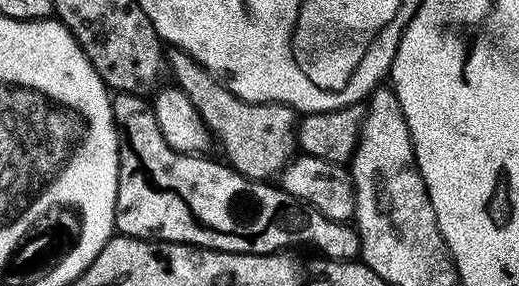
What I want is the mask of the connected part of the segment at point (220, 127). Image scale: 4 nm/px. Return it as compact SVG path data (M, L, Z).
M168 48L165 53L165 65L169 73L175 76L174 82L178 89L185 91L185 95L207 124L212 138L223 148L222 156L226 164L242 177L274 178L282 173L288 161L296 156L296 110L290 109L288 105L276 105L274 101L257 103L241 99L236 93L230 93L222 81L214 77L203 65L198 65L183 49Z

